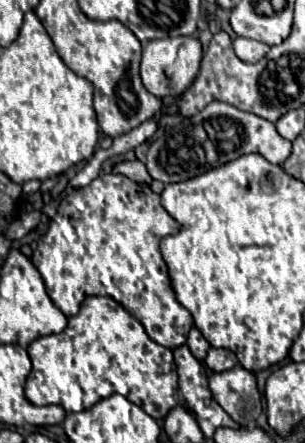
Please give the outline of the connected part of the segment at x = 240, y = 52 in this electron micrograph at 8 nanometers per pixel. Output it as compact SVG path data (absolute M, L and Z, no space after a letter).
M237 37L233 41L233 45L235 45L235 55L241 61L245 61L245 63L257 63L269 51L269 45L259 43L259 41L253 41L253 39L247 39L247 37Z

